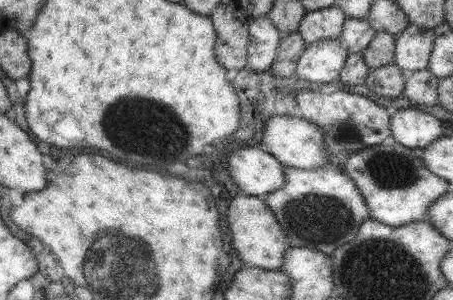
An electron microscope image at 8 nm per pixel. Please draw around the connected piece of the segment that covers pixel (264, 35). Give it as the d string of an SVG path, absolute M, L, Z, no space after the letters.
M267 16L249 18L247 29L249 35L247 67L255 72L270 70L282 34L272 25Z

